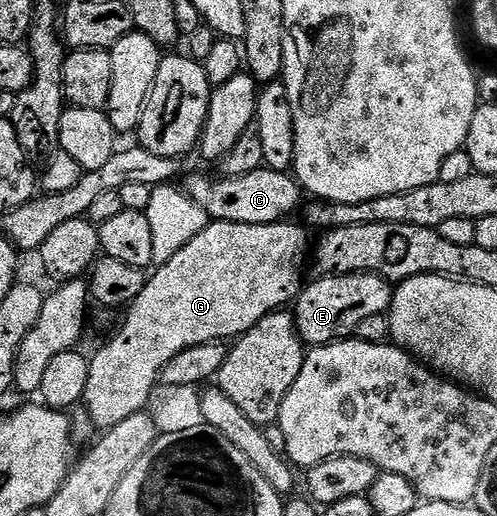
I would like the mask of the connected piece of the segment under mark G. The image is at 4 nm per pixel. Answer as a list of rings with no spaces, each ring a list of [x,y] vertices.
[[[210,220],[206,229],[199,231],[195,235],[195,239],[191,239],[191,243],[187,243],[187,247],[183,247],[183,251],[179,251],[179,255],[171,255],[171,259],[167,263],[156,266],[152,270],[151,276],[146,280],[143,291],[139,291],[139,299],[135,299],[124,310],[125,318],[121,321],[121,326],[113,333],[113,338],[98,351],[89,357],[89,370],[87,371],[87,391],[83,398],[83,410],[89,416],[91,424],[97,428],[97,431],[104,431],[115,427],[119,423],[123,423],[123,419],[127,419],[131,415],[142,412],[146,408],[145,404],[149,401],[149,396],[153,393],[153,388],[158,388],[159,378],[163,367],[167,367],[170,359],[175,359],[175,355],[179,355],[179,351],[187,351],[187,347],[199,347],[199,343],[211,343],[212,341],[228,342],[230,339],[242,337],[244,333],[249,333],[255,327],[255,323],[259,323],[268,313],[278,312],[288,303],[296,302],[297,294],[303,288],[303,280],[301,281],[301,268],[306,268],[307,254],[311,249],[311,241],[309,245],[310,234],[306,232],[300,224],[289,225],[293,223],[278,223],[276,225],[248,225],[247,223],[227,223],[226,221]]]

